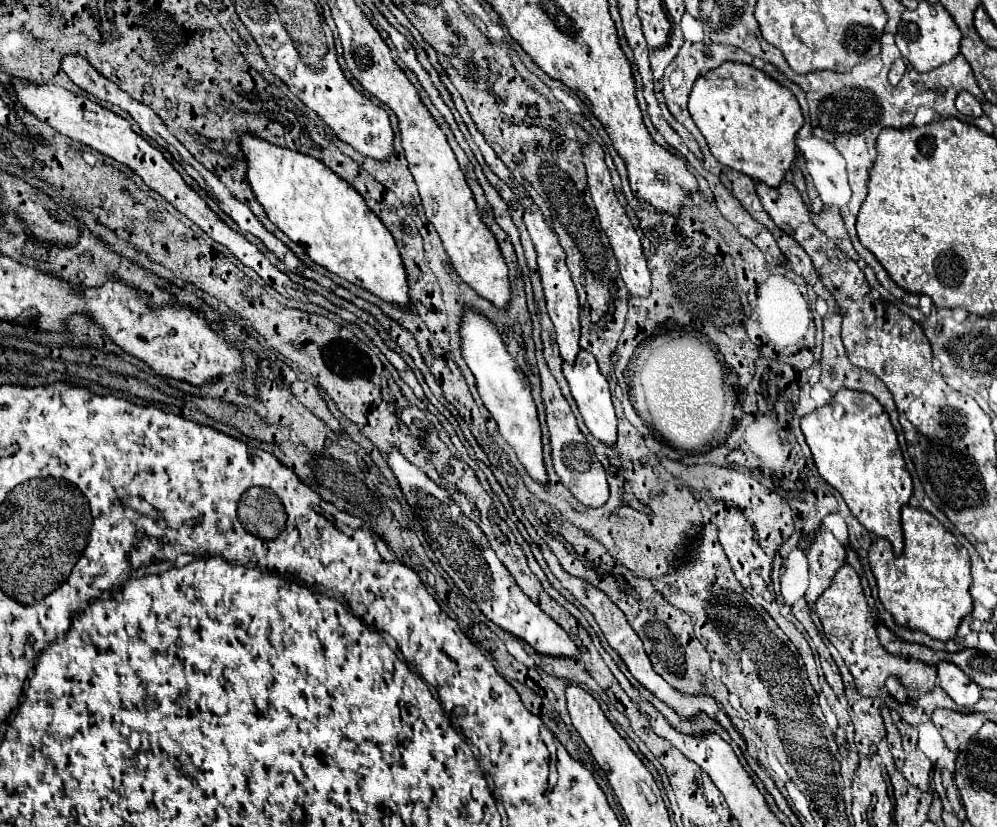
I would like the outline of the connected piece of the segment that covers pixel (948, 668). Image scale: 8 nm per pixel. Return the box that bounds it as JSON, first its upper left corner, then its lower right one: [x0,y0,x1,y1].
[935,661,981,707]

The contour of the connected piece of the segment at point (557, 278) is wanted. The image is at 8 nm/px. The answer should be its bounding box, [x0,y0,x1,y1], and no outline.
[525,205,581,365]

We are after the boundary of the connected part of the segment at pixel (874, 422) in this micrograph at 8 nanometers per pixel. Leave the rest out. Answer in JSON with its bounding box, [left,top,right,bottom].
[801,389,913,555]

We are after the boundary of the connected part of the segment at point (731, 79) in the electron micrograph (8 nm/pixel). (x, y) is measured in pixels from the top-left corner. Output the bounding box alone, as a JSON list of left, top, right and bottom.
[689,63,803,187]

